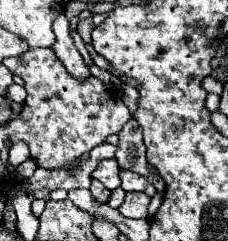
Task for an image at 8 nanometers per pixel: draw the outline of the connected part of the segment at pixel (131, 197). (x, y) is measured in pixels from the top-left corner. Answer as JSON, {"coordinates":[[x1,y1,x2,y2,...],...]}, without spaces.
{"coordinates":[[129,191,125,195,123,205,119,207,119,213,125,217,133,217,133,219,143,219,147,217,147,207,149,207,151,197,147,193,139,193,139,191]]}

